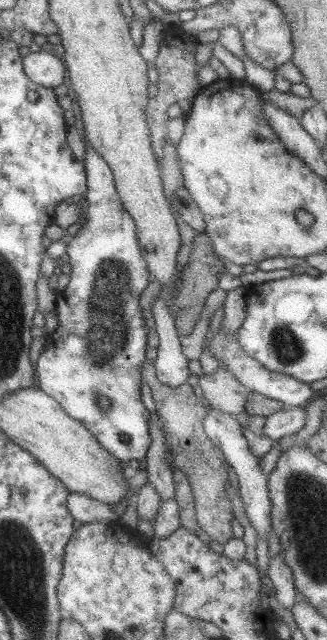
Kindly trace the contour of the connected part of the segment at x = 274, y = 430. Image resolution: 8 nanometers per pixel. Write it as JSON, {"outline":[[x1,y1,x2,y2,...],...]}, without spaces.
{"outline":[[288,407,266,417,263,437,278,441,284,436,299,432,306,423,304,407]]}

